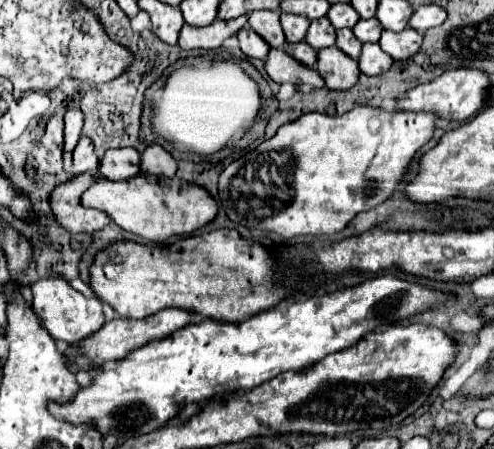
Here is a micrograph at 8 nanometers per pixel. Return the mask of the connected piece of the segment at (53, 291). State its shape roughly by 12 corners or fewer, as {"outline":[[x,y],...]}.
{"outline":[[63,275],[35,281],[33,309],[53,339],[79,343],[105,323],[101,303]]}

